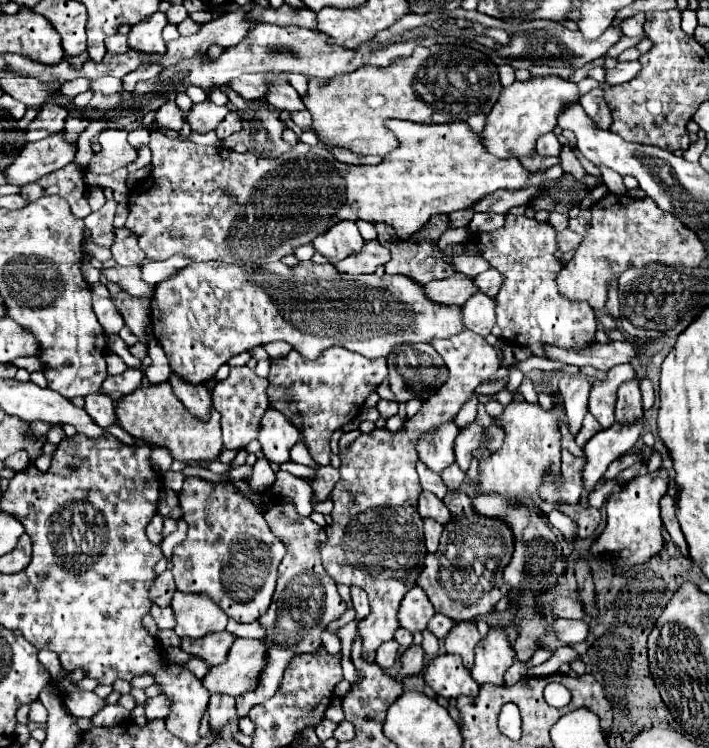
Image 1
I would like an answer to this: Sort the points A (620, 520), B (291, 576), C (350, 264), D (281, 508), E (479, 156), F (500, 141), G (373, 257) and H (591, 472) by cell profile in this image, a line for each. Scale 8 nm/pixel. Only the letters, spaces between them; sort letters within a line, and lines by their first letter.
A
B D
C G
E
F
H

